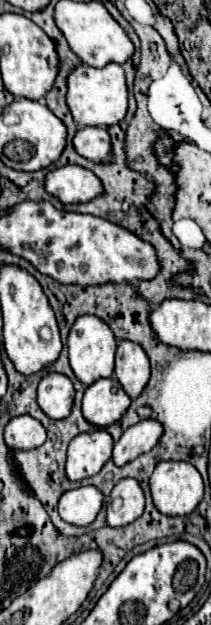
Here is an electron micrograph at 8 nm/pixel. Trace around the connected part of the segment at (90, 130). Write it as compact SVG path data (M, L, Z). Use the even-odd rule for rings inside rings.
M84 127L78 129L74 135L76 151L94 163L106 163L108 155L112 153L110 135L104 127Z

